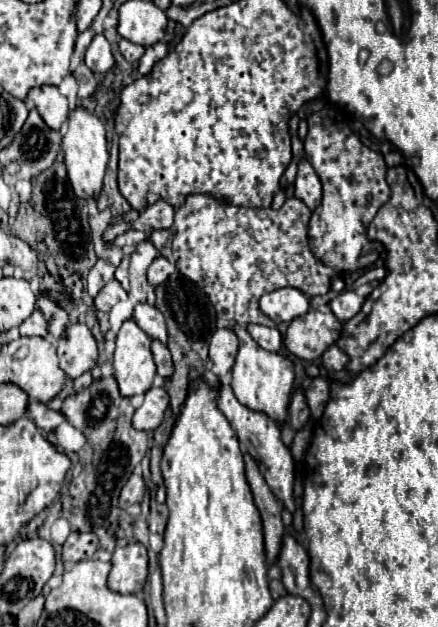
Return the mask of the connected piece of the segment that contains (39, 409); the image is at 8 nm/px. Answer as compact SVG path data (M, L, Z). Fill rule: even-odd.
M38 401L30 403L28 413L30 413L32 421L36 423L36 427L40 427L40 429L46 431L46 433L56 431L58 425L66 421L66 417L64 417L62 411L52 411L52 409L48 409L44 403L38 403Z

